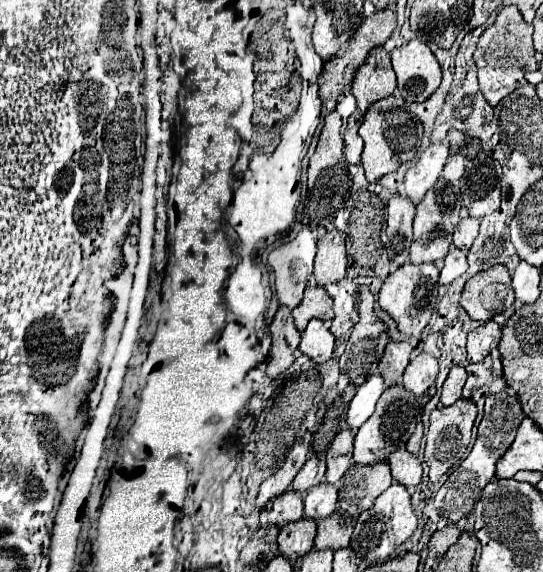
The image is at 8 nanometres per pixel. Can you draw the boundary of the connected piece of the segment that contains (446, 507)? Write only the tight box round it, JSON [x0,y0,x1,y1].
[434,391,524,523]

